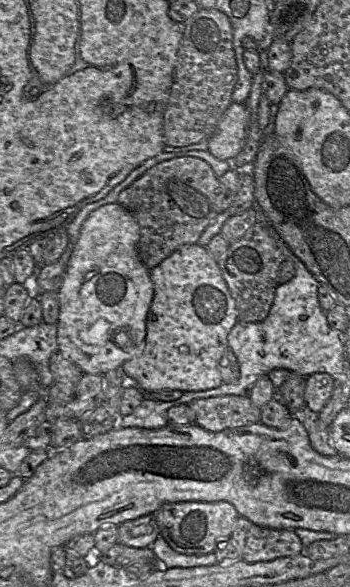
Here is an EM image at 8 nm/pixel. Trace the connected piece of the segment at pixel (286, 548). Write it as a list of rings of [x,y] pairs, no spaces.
[[[239,515],[232,538],[246,562],[271,561],[304,552],[299,536],[291,529],[272,529],[254,524]]]

